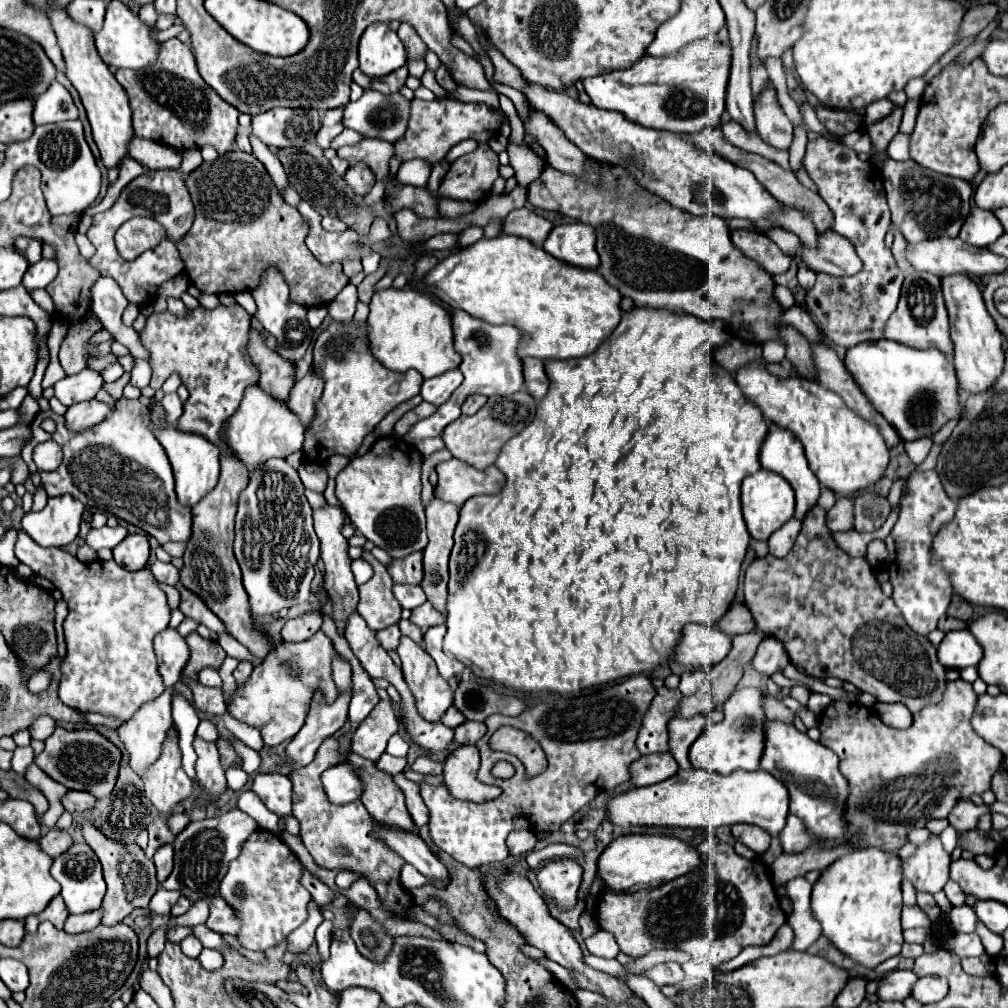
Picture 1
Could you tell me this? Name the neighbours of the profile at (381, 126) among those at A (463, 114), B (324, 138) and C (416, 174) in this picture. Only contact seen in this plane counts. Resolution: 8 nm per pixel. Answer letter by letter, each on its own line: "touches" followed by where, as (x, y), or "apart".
A: touches (407, 124)
B: touches (342, 117)
C: apart

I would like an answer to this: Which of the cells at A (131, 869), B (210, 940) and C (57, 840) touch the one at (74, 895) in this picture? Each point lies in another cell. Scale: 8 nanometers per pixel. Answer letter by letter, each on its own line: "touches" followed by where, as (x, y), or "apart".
A: touches (102, 870)
B: apart
C: touches (64, 851)

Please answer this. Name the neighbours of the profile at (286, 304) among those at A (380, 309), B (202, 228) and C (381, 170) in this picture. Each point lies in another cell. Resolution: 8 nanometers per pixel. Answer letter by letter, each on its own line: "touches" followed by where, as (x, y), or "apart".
A: apart
B: touches (285, 281)
C: apart

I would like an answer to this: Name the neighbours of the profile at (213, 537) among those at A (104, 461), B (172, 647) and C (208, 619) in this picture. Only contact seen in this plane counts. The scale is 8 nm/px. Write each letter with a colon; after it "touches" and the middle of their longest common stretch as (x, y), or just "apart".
A: touches (191, 524)
B: apart
C: touches (205, 604)

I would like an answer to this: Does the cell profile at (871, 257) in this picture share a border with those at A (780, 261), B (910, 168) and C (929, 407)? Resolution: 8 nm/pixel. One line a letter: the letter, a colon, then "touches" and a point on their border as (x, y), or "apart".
A: apart
B: touches (886, 198)
C: touches (864, 341)

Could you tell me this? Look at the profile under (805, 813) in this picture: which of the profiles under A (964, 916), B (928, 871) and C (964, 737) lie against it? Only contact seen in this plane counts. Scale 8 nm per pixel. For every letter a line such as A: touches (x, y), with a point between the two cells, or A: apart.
A: apart
B: apart
C: touches (845, 779)

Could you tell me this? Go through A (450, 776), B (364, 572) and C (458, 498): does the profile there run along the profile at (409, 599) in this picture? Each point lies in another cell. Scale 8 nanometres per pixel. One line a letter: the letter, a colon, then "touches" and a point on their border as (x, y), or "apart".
A: apart
B: apart
C: apart

